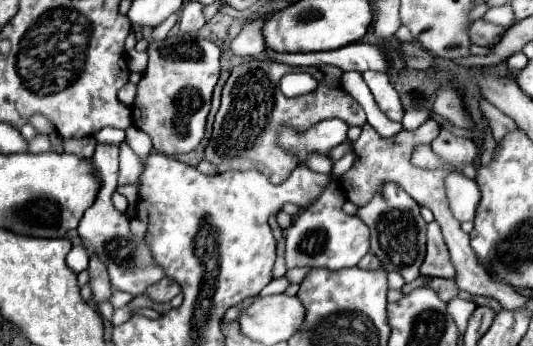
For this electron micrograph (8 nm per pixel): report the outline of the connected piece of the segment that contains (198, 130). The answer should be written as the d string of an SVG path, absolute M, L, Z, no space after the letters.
M177 35L177 43L157 43L151 37L149 39L149 65L137 85L137 97L131 107L133 111L133 125L141 131L145 131L151 141L153 149L165 155L177 155L177 153L189 153L193 151L205 133L205 119L211 107L211 93L219 79L219 47L207 39L199 39L193 35Z

